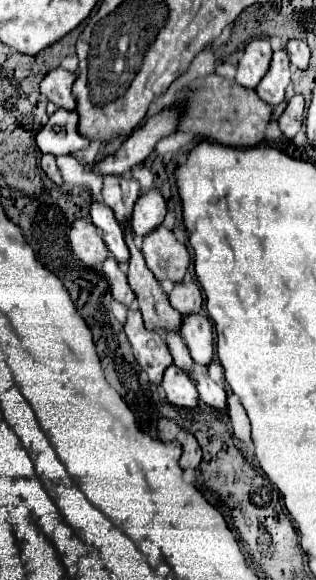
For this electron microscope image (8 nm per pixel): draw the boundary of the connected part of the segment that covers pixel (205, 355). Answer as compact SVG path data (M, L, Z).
M194 313L182 317L182 329L180 329L182 339L186 341L192 359L196 363L208 365L214 355L214 335L212 335L212 321L208 315Z

